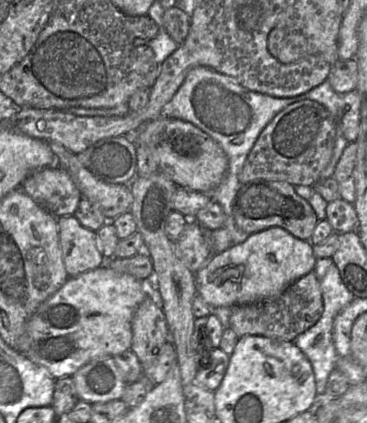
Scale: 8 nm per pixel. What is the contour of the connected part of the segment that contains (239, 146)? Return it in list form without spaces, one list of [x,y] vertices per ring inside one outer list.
[[[196,66],[188,72],[184,82],[172,99],[165,105],[164,112],[170,117],[191,122],[211,136],[224,150],[228,157],[228,169],[222,181],[207,194],[211,201],[217,202],[225,213],[222,228],[229,233],[233,243],[245,241],[249,234],[240,230],[234,219],[233,205],[241,187],[238,176],[245,160],[256,142],[261,131],[286,106],[301,100],[310,99],[325,106],[331,115],[337,119],[341,95],[333,90],[325,80],[313,89],[293,97],[274,97],[249,90],[239,84],[234,78],[212,70],[205,66]]]

